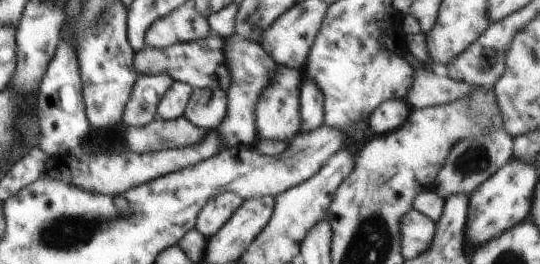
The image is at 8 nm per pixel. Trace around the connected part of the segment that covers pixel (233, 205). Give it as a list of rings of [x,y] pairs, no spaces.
[[[234,192],[217,193],[217,196],[206,202],[197,218],[197,230],[206,238],[217,234],[218,230],[233,216],[243,204],[243,199]]]

